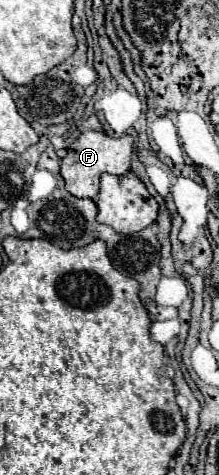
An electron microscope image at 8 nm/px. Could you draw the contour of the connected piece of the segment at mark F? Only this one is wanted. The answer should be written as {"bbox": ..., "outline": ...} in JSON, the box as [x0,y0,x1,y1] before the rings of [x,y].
{"bbox":[60,132,132,198],"outline":[[[82,132],[70,146],[68,154],[60,160],[60,176],[64,180],[66,190],[76,198],[94,198],[98,194],[98,182],[104,172],[110,174],[126,174],[130,170],[132,156],[132,136],[110,138],[104,132]]]}

